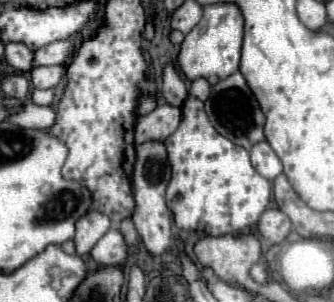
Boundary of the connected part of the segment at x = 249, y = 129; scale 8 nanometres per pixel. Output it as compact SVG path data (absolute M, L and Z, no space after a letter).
M234 73L212 87L210 97L206 101L206 115L220 135L224 135L240 147L250 149L254 143L264 141L264 113L258 101L254 99L250 87L246 85L246 79L240 73Z

